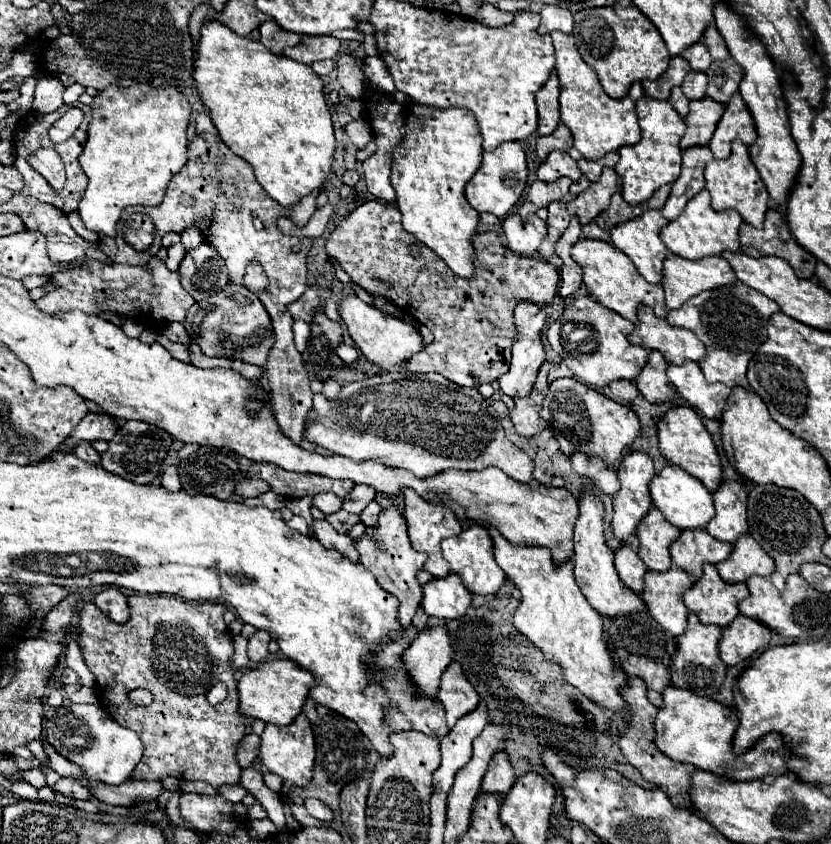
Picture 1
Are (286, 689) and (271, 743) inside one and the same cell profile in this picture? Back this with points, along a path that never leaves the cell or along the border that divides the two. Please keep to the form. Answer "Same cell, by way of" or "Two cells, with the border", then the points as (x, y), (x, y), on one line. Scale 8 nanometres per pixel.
Two cells, with the border (267, 724), (271, 723), (285, 727), (291, 725), (296, 720), (296, 717), (303, 712)

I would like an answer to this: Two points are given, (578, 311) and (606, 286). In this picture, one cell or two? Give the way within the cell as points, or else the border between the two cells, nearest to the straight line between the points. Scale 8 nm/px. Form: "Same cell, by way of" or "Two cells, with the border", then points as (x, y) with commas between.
Two cells, with the border (589, 294), (598, 303), (610, 309), (610, 311), (618, 313), (619, 316), (635, 324)

